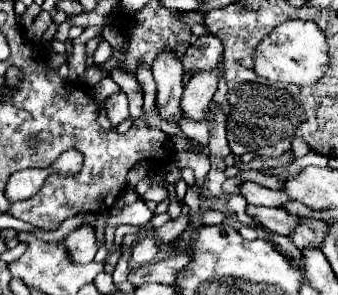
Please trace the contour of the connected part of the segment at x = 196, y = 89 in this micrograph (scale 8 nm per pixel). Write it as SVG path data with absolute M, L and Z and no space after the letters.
M210 70L210 72L198 72L194 74L182 94L182 112L184 118L192 120L192 122L202 122L206 120L206 108L212 102L212 96L216 92L216 84L218 84L218 70Z

